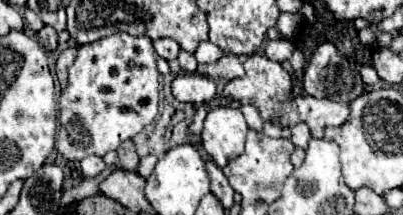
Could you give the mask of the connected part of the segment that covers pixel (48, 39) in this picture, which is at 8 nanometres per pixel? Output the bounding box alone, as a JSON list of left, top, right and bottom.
[37,27,57,51]

